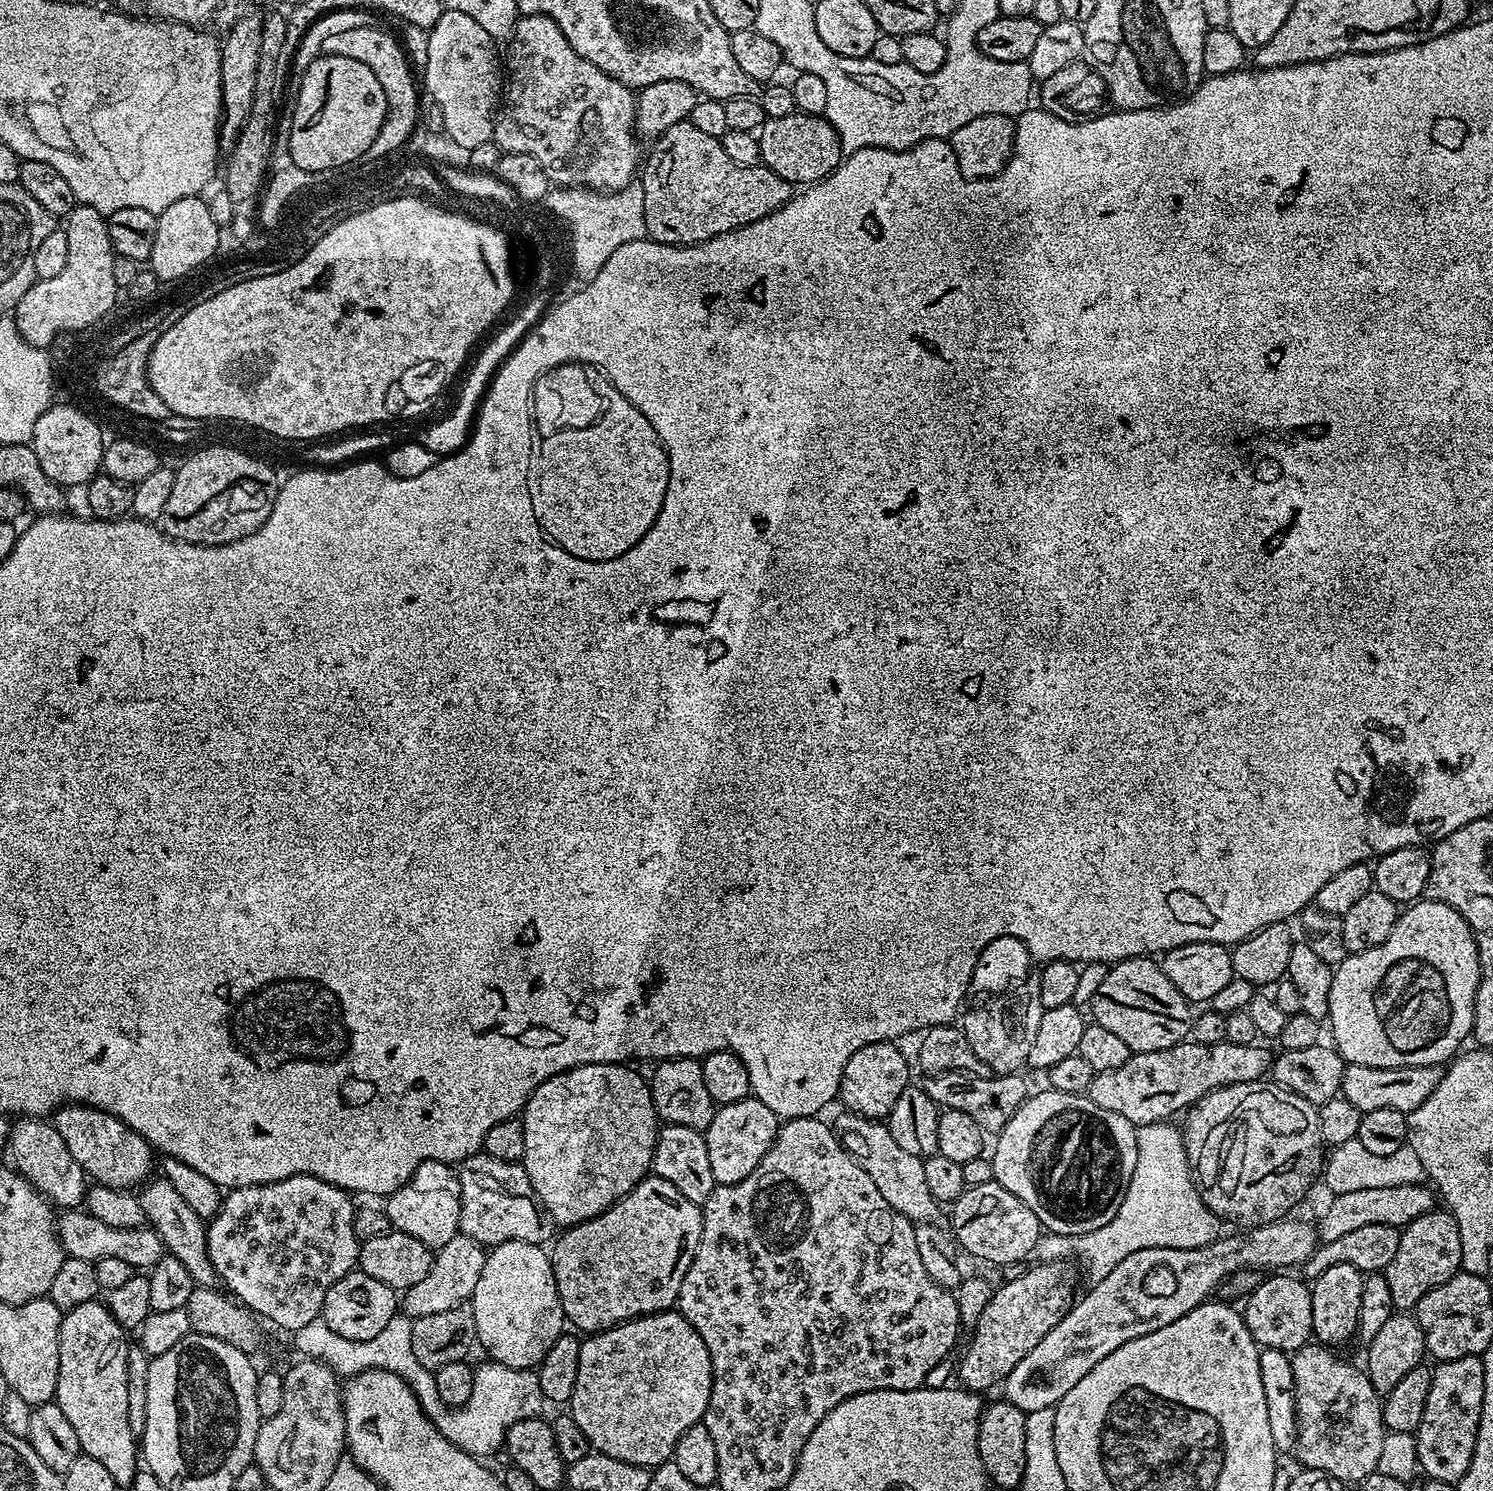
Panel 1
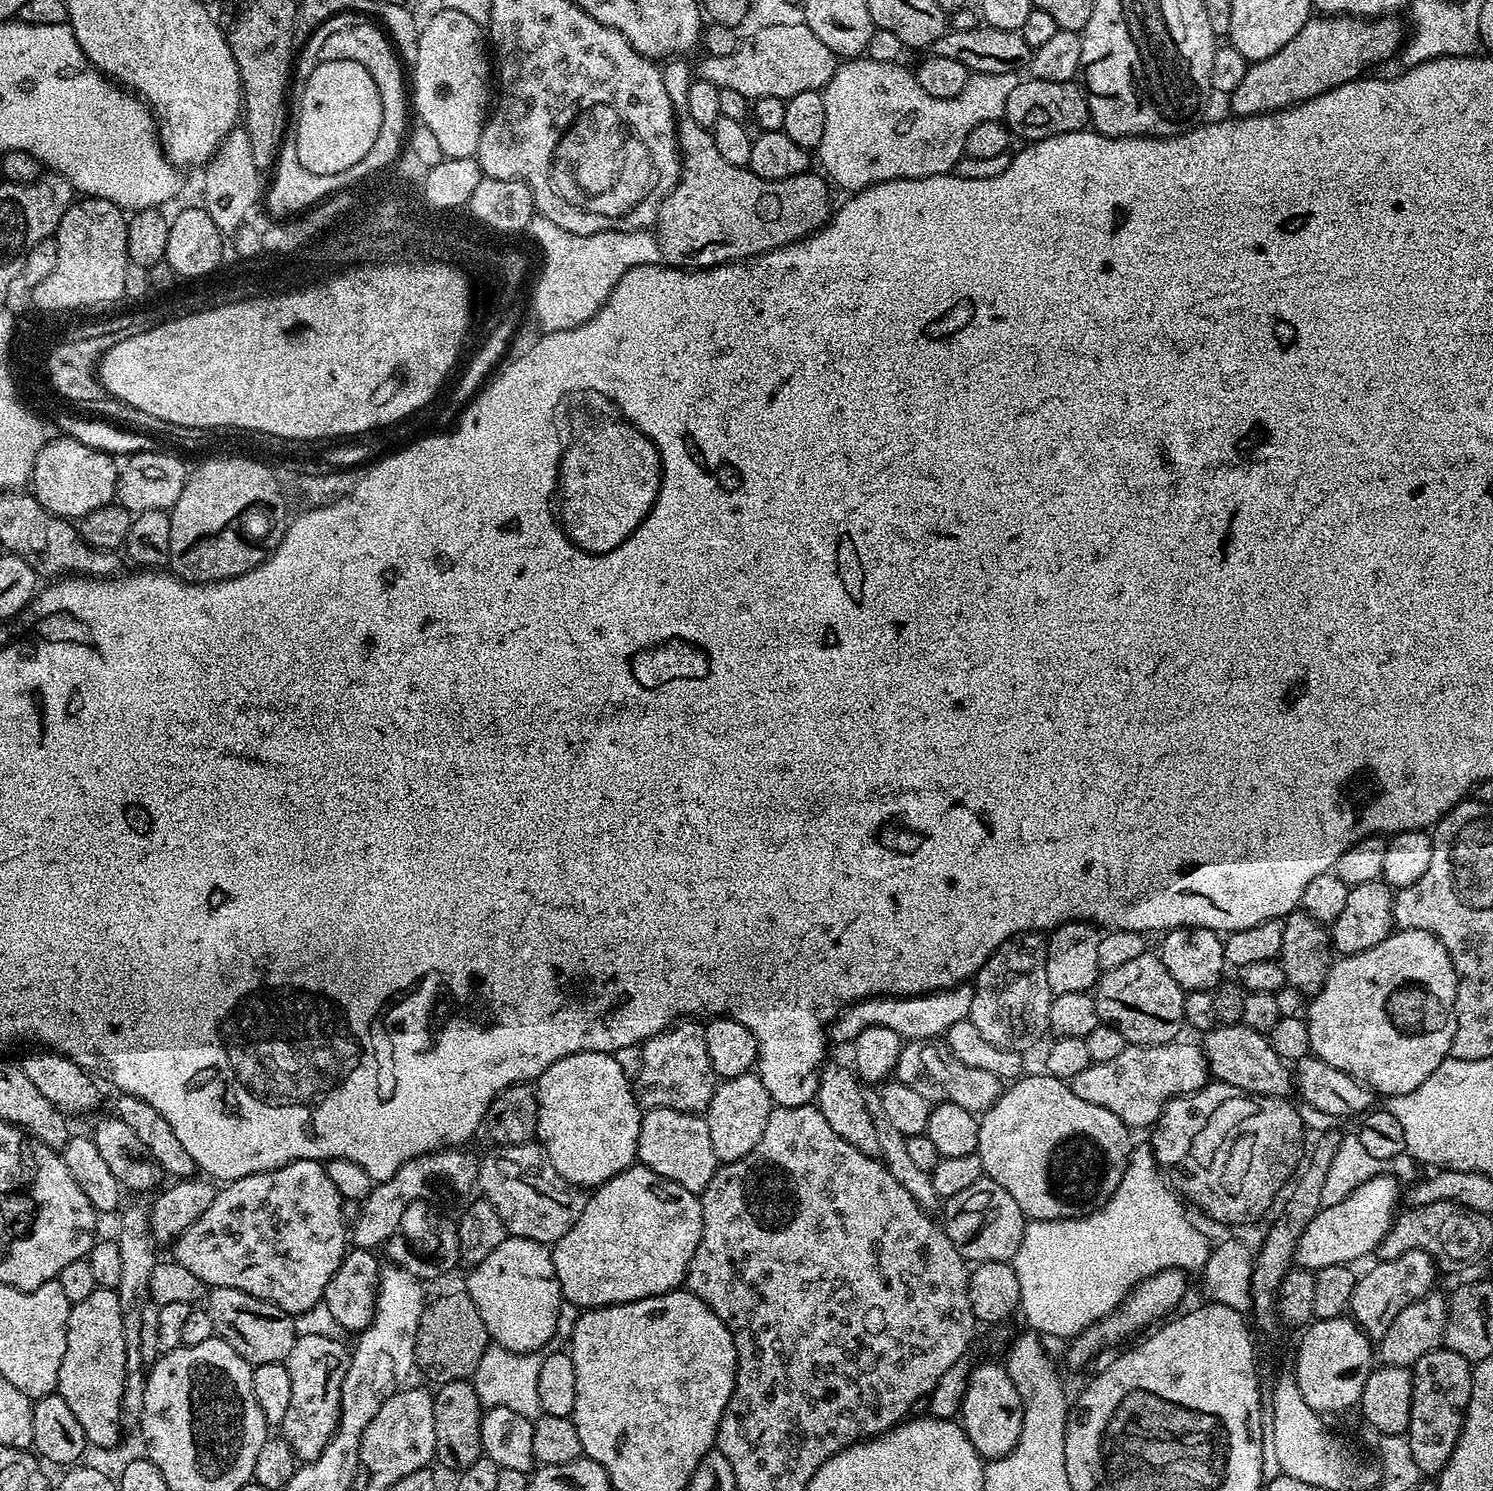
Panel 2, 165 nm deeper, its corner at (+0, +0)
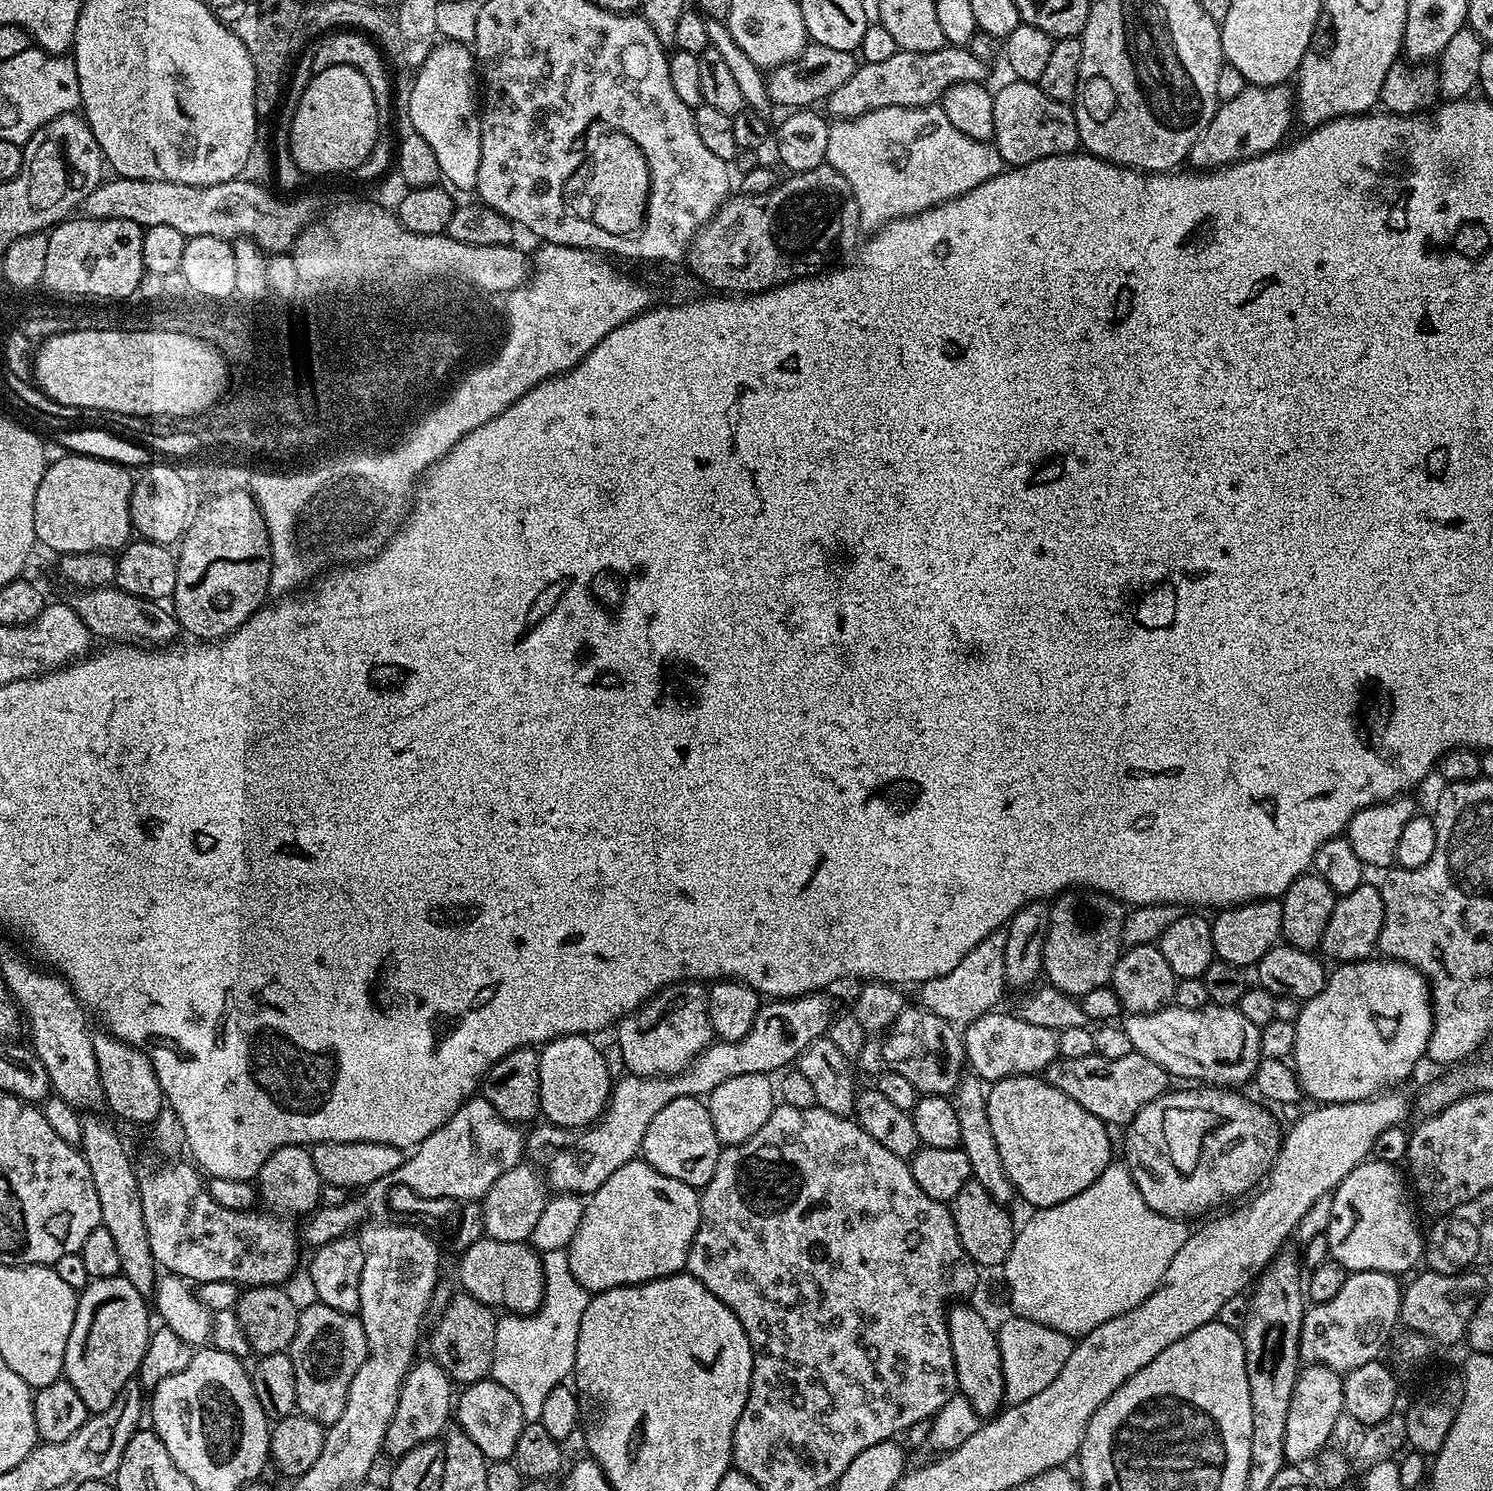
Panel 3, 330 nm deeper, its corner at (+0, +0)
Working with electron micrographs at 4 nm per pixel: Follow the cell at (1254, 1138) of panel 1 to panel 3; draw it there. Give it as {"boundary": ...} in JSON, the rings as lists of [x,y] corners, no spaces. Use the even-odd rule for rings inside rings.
{"boundary":[[[1200,1086],[1197,1089],[1197,1092],[1169,1090],[1154,1098],[1154,1102],[1142,1106],[1142,1110],[1138,1110],[1135,1118],[1126,1125],[1125,1132],[1128,1133],[1124,1136],[1122,1160],[1134,1178],[1146,1206],[1175,1220],[1208,1212],[1219,1204],[1231,1205],[1247,1197],[1272,1171],[1282,1143],[1282,1127],[1263,1108],[1263,1103],[1255,1104],[1239,1096],[1236,1093],[1239,1091],[1225,1090],[1220,1086]]]}

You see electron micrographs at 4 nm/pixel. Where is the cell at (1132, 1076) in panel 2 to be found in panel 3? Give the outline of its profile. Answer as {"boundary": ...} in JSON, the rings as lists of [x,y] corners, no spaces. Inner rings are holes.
{"boundary":[[[1137,1052],[1126,1054],[1126,1058],[1102,1058],[1098,1055],[1086,1058],[1057,1058],[1048,1067],[1046,1079],[1050,1086],[1062,1090],[1066,1098],[1074,1098],[1078,1106],[1090,1110],[1109,1126],[1126,1126],[1154,1098],[1164,1095],[1170,1088],[1170,1077],[1158,1062],[1150,1062]]]}

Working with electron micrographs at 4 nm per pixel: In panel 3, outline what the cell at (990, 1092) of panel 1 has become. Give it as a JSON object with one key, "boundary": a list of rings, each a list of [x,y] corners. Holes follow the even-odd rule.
{"boundary":[[[908,1006],[893,1022],[887,1036],[865,1041],[858,1066],[877,1076],[884,1072],[902,1075],[913,1083],[917,1093],[930,1096],[951,1095],[963,1076],[966,1061],[961,1033],[948,1021],[919,1006]]]}

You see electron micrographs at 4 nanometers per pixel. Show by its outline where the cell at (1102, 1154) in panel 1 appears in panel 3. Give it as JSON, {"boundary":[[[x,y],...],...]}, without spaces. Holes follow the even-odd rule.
{"boundary":[[[1011,1076],[995,1081],[987,1089],[988,1117],[990,1131],[994,1133],[994,1143],[998,1145],[998,1155],[1002,1158],[1002,1167],[1010,1178],[1015,1195],[1020,1196],[1033,1209],[1058,1206],[1086,1190],[1113,1163],[1112,1140],[1108,1137],[1109,1125],[1098,1119],[1090,1110],[1085,1110],[1066,1098],[1062,1090],[1048,1084],[1047,1079],[1035,1076]]]}

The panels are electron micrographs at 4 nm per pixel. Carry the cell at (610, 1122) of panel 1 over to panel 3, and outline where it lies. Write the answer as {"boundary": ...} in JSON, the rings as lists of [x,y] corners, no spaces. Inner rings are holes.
{"boundary":[[[587,1035],[560,1036],[539,1049],[540,1110],[543,1119],[557,1128],[587,1128],[608,1107],[614,1076],[608,1073],[607,1058],[588,1040]]]}

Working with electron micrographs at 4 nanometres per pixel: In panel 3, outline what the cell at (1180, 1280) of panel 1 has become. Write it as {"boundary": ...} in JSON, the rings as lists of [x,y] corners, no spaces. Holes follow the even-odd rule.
{"boundary":[[[1369,1158],[1346,1174],[1331,1198],[1326,1235],[1331,1259],[1343,1268],[1349,1272],[1378,1270],[1401,1274],[1411,1273],[1411,1268],[1421,1263],[1426,1240],[1416,1221],[1418,1208],[1413,1193],[1406,1183],[1405,1173],[1397,1165]]]}

